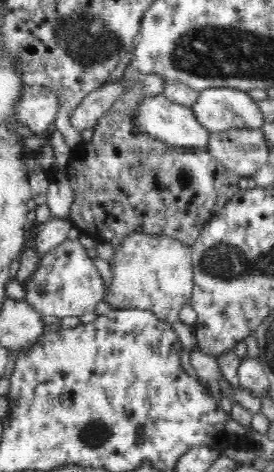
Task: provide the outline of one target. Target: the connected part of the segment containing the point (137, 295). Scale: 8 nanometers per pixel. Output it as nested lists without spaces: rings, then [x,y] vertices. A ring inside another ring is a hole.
[[[135,232],[116,248],[111,267],[111,284],[104,301],[112,310],[151,311],[163,322],[179,320],[181,309],[189,304],[193,294],[193,266],[191,248],[187,244],[165,236],[157,236],[159,244],[149,244],[150,235]]]

